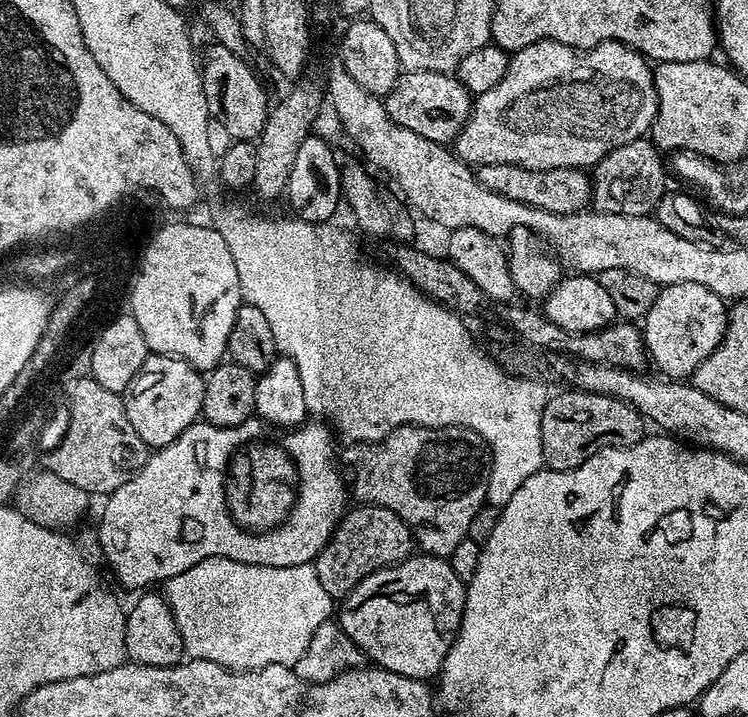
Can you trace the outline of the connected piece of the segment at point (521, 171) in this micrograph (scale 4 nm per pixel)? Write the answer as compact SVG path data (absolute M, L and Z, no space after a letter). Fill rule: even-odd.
M481 164L475 169L478 182L486 190L494 190L514 202L522 202L531 208L546 210L550 214L569 216L583 212L592 199L592 181L582 168L555 168L554 170L526 170L522 166L509 164Z

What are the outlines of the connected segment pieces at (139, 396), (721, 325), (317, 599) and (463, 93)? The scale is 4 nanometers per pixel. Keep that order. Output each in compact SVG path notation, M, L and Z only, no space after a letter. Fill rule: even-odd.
M150 354L146 362L142 362L142 370L122 393L122 399L130 426L138 430L138 438L142 438L149 449L165 448L201 419L204 382L205 377L197 369L182 362L177 356Z
M678 282L660 288L654 306L642 321L642 339L646 356L656 363L664 378L688 378L710 354L724 341L728 330L730 308L723 296L714 294L698 282Z
M215 556L170 578L163 585L162 595L168 601L174 622L182 634L185 653L193 660L209 660L233 670L264 668L267 664L295 665L314 630L318 630L318 626L322 626L322 622L334 612L334 598L322 590L322 582L318 582L312 564L275 568Z
M401 71L398 82L390 94L383 97L384 109L391 120L406 130L412 130L435 144L451 145L456 135L464 129L464 123L472 113L474 97L461 86L455 75L447 72Z

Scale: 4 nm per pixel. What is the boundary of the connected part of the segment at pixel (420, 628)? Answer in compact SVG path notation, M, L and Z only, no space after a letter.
M413 554L399 564L389 564L362 578L362 582L358 582L358 586L354 586L354 590L339 601L338 623L350 642L354 642L354 646L360 648L367 659L369 656L375 667L402 674L406 678L427 681L428 676L435 677L439 673L452 645L453 635L460 628L465 587L465 581L454 574L451 563L445 557Z

